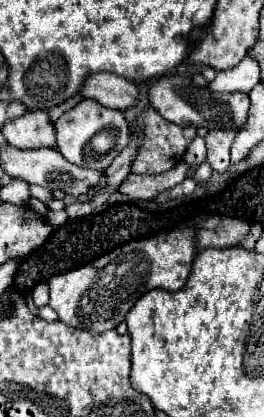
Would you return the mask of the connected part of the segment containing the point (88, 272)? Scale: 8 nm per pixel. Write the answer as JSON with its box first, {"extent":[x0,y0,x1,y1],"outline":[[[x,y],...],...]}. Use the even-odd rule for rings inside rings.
{"extent":[47,220,197,334],"outline":[[[185,220],[173,230],[113,248],[111,252],[99,256],[99,268],[95,264],[85,264],[75,270],[51,276],[47,282],[51,288],[49,306],[59,314],[59,320],[69,326],[85,328],[93,334],[111,330],[125,320],[131,306],[145,292],[153,288],[165,288],[171,292],[183,288],[197,254],[195,236],[197,226],[191,220]]]}

